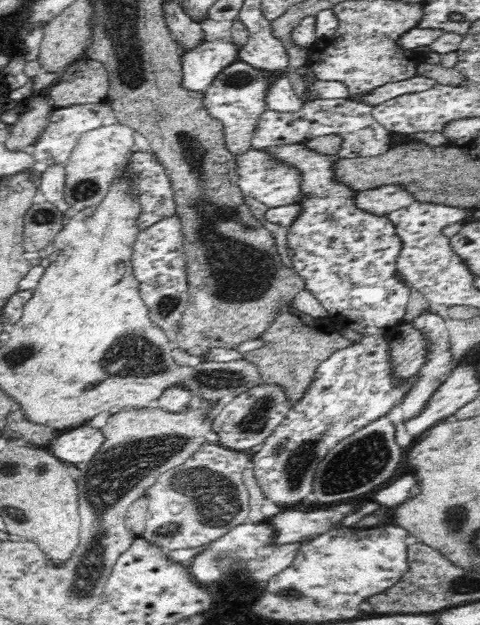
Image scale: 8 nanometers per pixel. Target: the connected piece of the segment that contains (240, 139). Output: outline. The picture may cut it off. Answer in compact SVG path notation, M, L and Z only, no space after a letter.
M240 60L221 70L203 97L208 114L223 124L225 147L234 154L244 154L252 148L252 136L262 112L268 109L264 97L272 84L272 73Z

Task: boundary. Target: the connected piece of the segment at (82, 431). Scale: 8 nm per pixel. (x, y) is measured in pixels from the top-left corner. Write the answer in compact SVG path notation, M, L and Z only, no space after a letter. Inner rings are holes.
M87 422L79 428L60 432L47 447L51 449L53 456L61 461L85 467L85 464L94 458L104 441L102 432L94 430Z

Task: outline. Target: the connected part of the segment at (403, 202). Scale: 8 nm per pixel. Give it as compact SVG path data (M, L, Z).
M397 184L378 186L372 190L355 191L354 203L360 209L375 215L388 215L395 210L410 206L415 201L413 194Z

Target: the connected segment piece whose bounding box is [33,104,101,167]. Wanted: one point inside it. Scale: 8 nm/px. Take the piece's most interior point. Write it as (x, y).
(54, 145)

